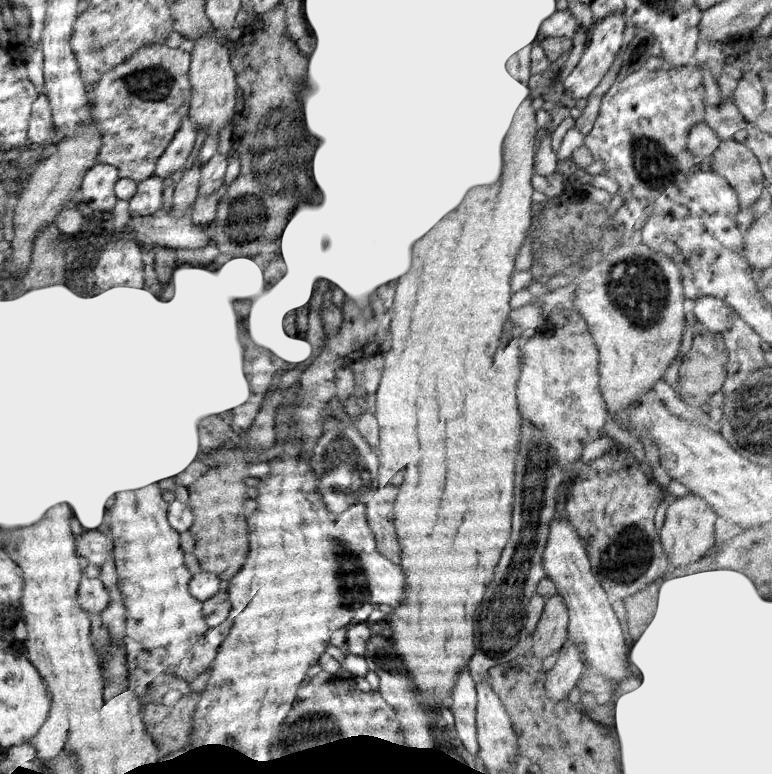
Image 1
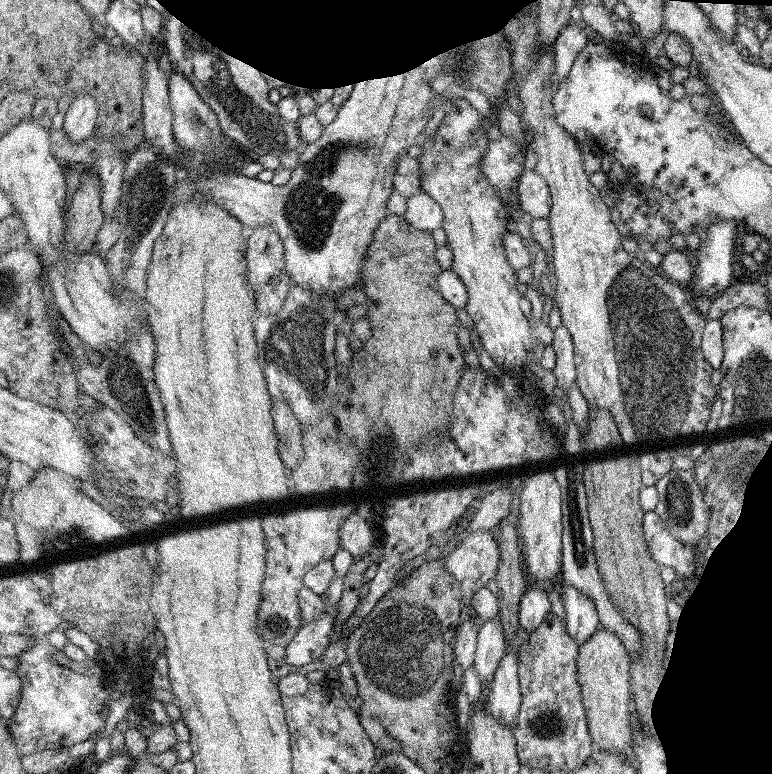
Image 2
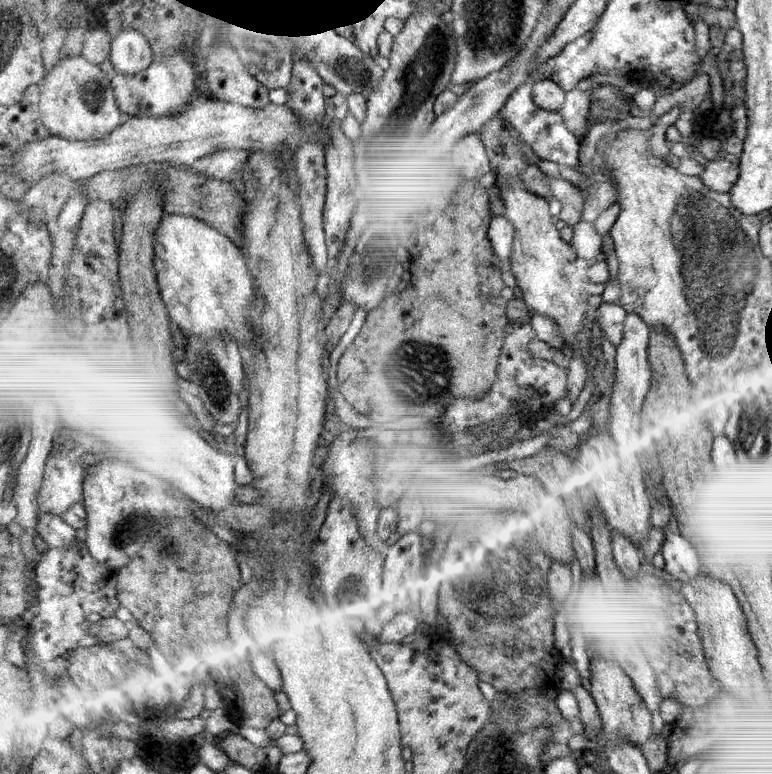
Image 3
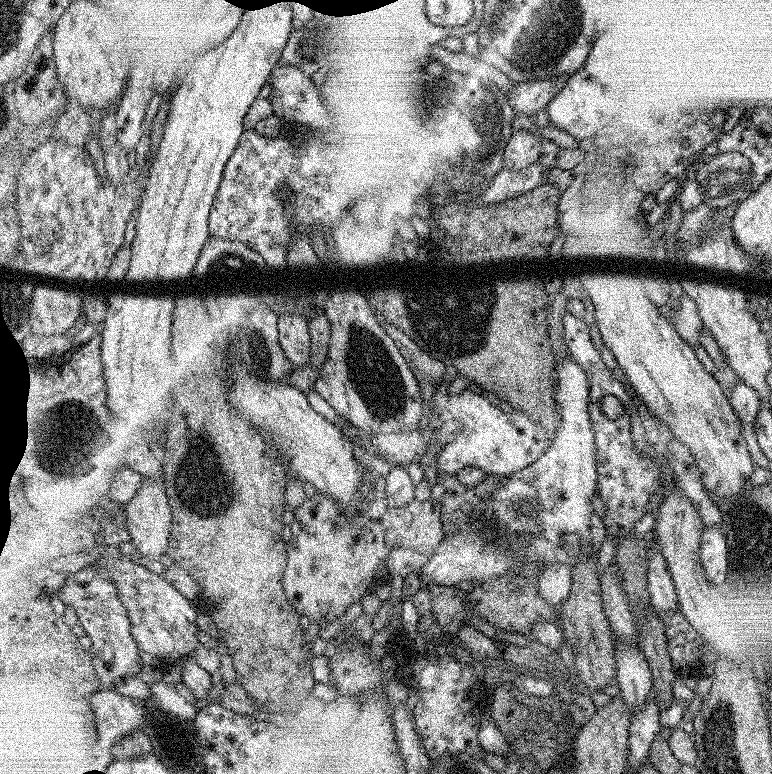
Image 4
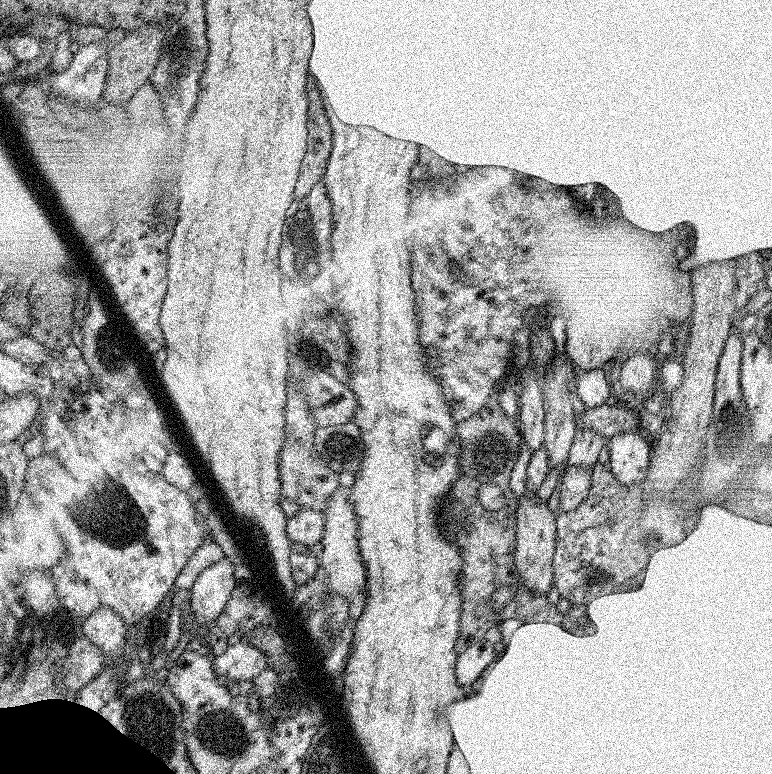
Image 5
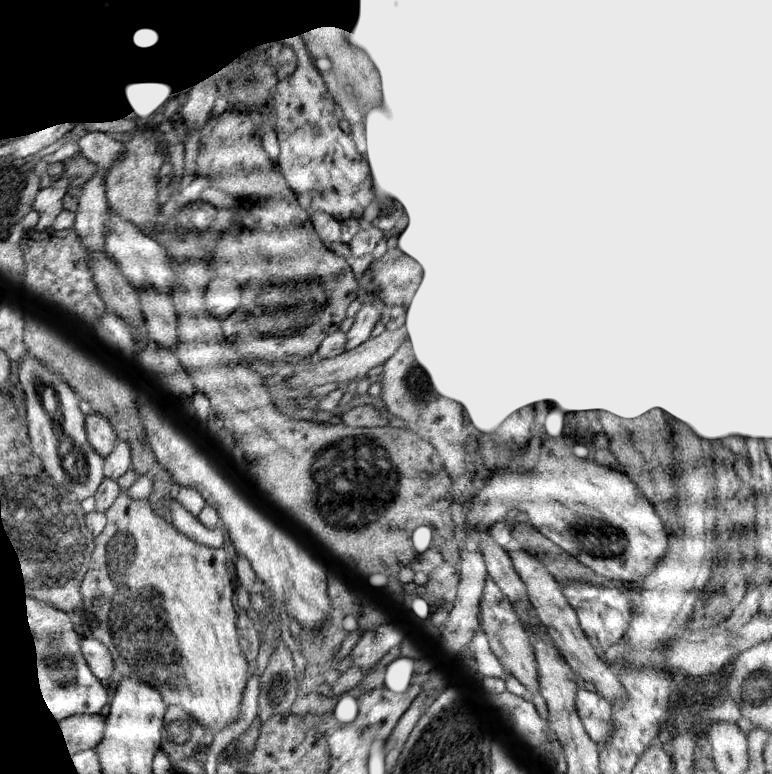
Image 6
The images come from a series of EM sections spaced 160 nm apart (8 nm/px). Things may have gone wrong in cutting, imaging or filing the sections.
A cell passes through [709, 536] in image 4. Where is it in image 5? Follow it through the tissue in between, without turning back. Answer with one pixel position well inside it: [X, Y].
[629, 458]

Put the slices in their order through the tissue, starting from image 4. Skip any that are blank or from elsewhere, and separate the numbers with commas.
4, 6, 3, 2, 1, 5

